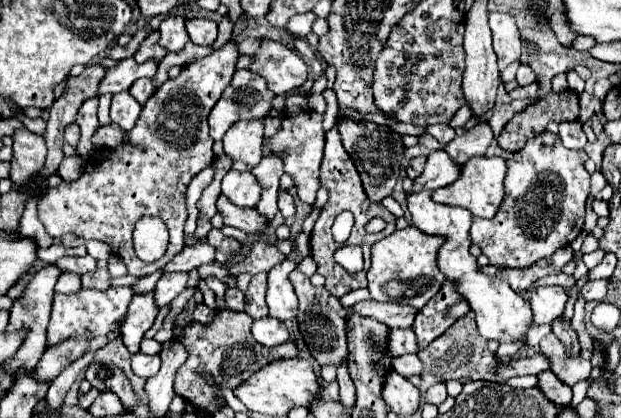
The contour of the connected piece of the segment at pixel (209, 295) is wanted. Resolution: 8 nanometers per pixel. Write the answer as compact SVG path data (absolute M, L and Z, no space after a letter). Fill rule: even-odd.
M200 279L196 287L198 287L203 294L204 304L211 309L215 309L216 295L214 295L214 292L206 285L206 283L204 283L204 279Z

